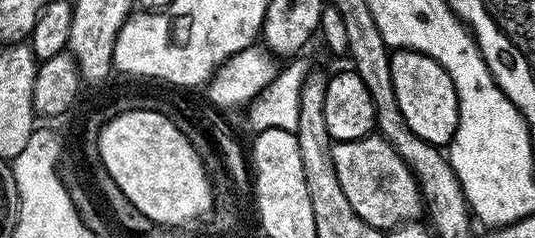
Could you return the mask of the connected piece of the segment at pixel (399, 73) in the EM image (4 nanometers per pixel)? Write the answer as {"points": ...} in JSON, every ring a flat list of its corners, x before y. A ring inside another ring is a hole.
{"points":[[398,49,390,52,389,59,391,83,395,85,395,99,399,99,399,111,403,111,403,119,407,119,407,127,411,127,411,131,415,131,415,135,419,135,419,139,427,143,438,147,448,146,453,140,459,123,459,103,455,83,451,83,451,75,447,75,447,71,443,71,443,67,435,63,435,59,414,49]]}

